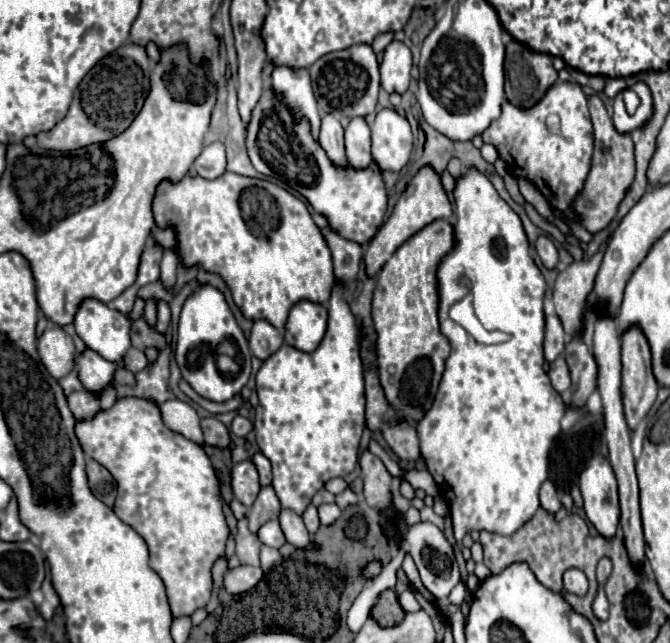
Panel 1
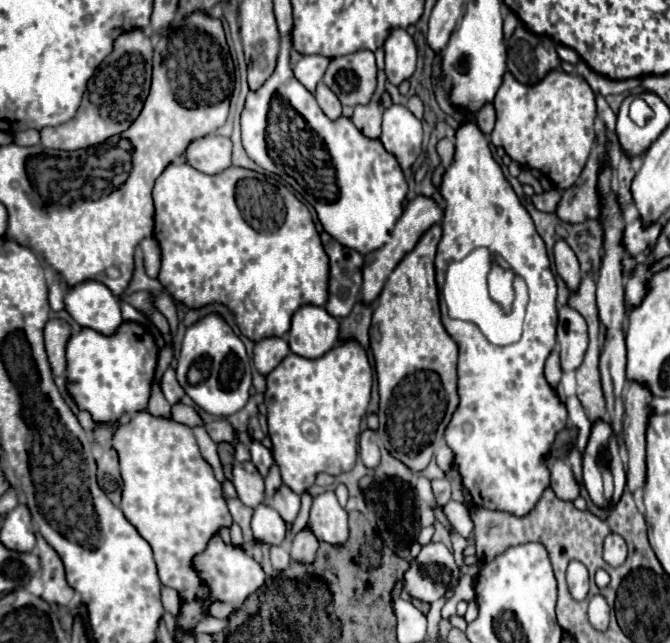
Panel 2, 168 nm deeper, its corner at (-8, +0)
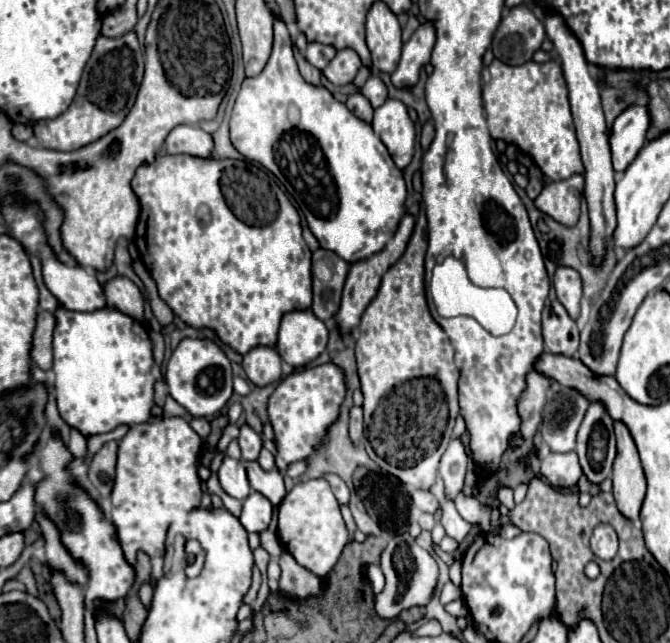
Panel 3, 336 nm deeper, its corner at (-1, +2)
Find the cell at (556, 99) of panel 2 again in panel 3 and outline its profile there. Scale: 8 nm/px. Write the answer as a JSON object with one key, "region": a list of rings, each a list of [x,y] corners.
{"region":[[[493,60],[483,80],[483,108],[491,136],[517,144],[547,178],[565,180],[583,172],[563,72],[555,60],[543,64],[525,62],[521,66],[507,66]]]}

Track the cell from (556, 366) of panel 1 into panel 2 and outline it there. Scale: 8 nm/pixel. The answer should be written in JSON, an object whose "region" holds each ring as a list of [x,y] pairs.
{"region":[[[564,306],[558,312],[558,350],[560,350],[560,362],[562,372],[578,370],[584,358],[584,352],[588,348],[588,332],[586,332],[586,320],[572,308]]]}

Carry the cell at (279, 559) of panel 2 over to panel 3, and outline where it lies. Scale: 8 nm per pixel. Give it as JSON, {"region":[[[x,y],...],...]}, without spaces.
{"region":[[[271,558],[269,568],[267,568],[267,574],[269,574],[269,586],[271,586],[271,590],[275,592],[275,590],[277,590],[279,576],[281,576],[281,570],[279,570],[279,564],[277,564],[277,558]]]}

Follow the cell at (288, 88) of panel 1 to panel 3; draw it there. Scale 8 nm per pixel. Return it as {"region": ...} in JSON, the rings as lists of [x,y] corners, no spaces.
{"region":[[[309,42],[307,50],[305,50],[305,58],[313,64],[313,66],[327,66],[327,62],[335,56],[335,46],[325,46],[319,42]]]}

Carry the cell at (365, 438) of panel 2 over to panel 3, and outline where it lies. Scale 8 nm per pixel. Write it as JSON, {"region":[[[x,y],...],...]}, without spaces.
{"region":[[[353,406],[349,412],[349,436],[353,442],[359,442],[363,436],[363,410],[361,410],[361,406]]]}

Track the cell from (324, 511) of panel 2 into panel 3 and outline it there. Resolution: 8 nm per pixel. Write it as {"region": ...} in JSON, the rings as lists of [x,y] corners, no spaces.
{"region":[[[315,478],[307,482],[299,482],[291,492],[283,498],[279,506],[279,540],[293,554],[301,566],[309,572],[317,574],[325,582],[325,574],[333,570],[343,548],[345,548],[345,520],[341,516],[341,508],[331,492],[331,486],[325,478]]]}

